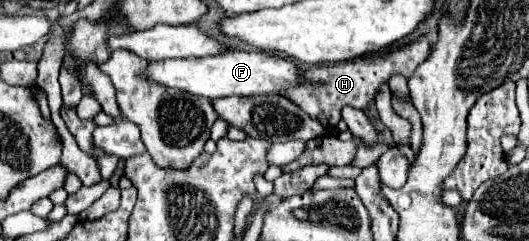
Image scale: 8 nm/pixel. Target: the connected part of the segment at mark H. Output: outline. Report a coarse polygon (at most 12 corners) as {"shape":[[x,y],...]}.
{"shape":[[425,38],[395,52],[313,66],[281,92],[335,128],[343,106],[365,110],[379,88],[411,78]]}

